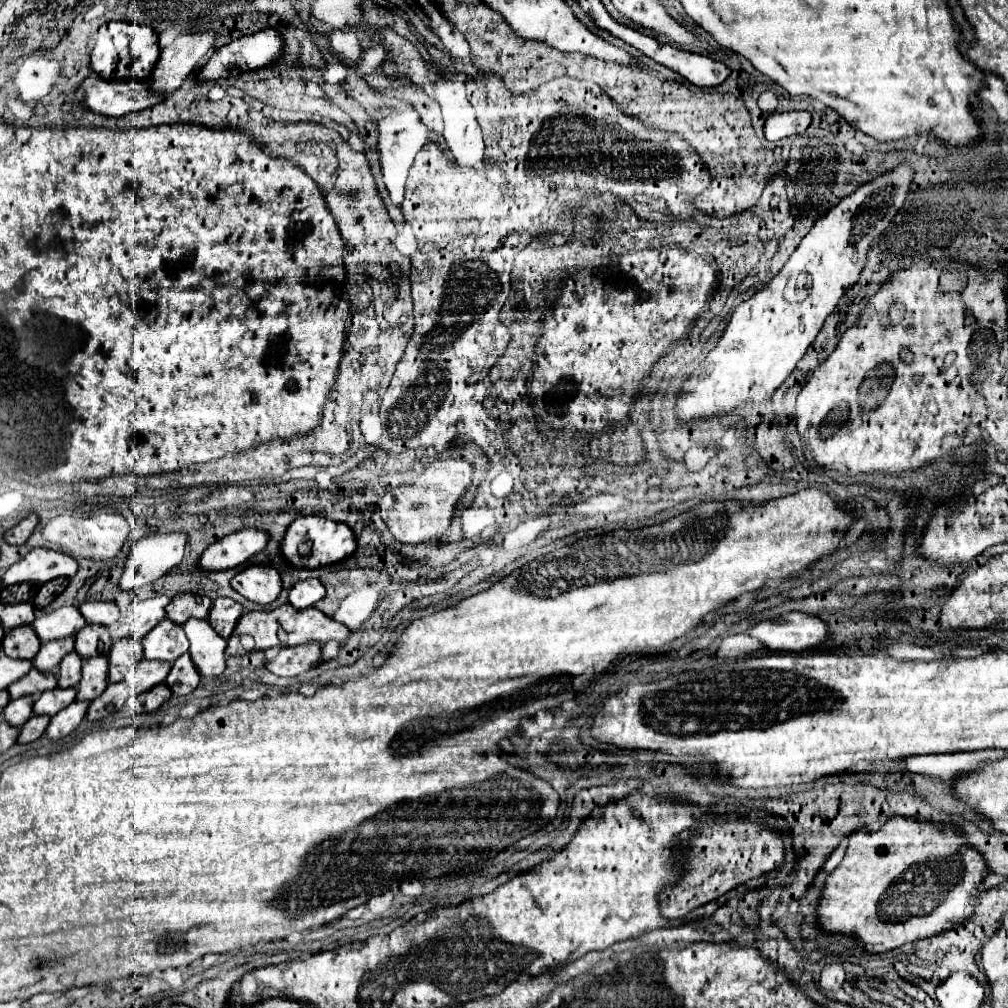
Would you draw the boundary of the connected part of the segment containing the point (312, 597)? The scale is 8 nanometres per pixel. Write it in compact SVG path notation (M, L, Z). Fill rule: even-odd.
M305 579L305 581L297 581L289 589L289 603L295 609L307 609L315 605L323 595L325 595L325 587L321 585L319 579Z

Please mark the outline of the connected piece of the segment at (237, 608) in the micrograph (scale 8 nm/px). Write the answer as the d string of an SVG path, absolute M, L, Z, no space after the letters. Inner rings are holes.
M219 597L211 605L209 623L223 639L229 639L229 635L233 633L235 623L239 621L241 613L243 613L243 607L239 603L235 603L229 597Z

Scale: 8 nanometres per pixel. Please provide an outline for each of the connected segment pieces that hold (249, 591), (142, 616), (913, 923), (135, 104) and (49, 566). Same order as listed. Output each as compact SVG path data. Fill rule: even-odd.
M251 565L231 579L231 587L253 603L273 603L281 593L281 577L271 565Z
M157 595L153 599L145 601L133 601L129 605L127 617L115 625L111 625L111 637L113 639L123 639L123 637L133 637L133 639L143 639L163 617L165 617L165 605L171 599L165 595Z
M891 817L883 829L869 833L867 827L849 835L849 847L843 861L827 877L817 917L821 927L833 933L855 935L869 953L885 953L905 943L927 939L947 929L959 927L975 911L977 899L971 897L989 873L985 857L963 843L967 835L953 823L935 823L917 817Z
M87 77L79 85L83 91L83 105L99 115L123 117L133 111L147 109L159 101L163 95L149 91L147 81L105 81L99 77Z
M33 549L19 563L9 567L1 577L1 585L19 585L19 583L47 583L57 577L73 577L77 573L77 563L73 557L51 551L51 549Z

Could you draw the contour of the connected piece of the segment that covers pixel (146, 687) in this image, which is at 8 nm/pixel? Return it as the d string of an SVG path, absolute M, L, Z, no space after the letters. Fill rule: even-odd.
M139 661L133 671L125 677L125 683L129 687L131 695L141 695L145 691L151 691L151 687L157 687L165 681L165 677L171 671L171 663L167 661Z

